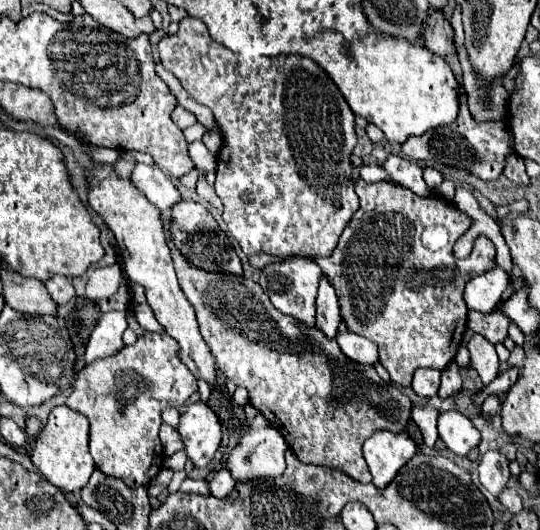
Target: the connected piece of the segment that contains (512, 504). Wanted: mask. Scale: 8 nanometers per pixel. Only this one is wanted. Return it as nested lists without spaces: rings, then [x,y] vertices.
[[[505,488],[499,496],[501,504],[511,512],[511,514],[519,514],[523,508],[521,508],[521,496],[517,494],[515,488]]]

